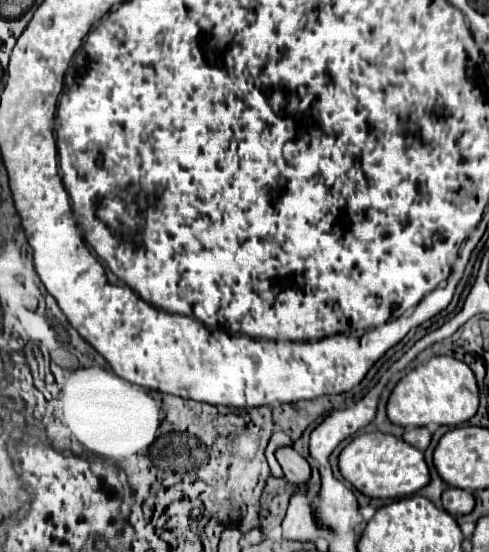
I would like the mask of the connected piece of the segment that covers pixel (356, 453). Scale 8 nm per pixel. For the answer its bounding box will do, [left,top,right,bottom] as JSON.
[338,432,430,500]

